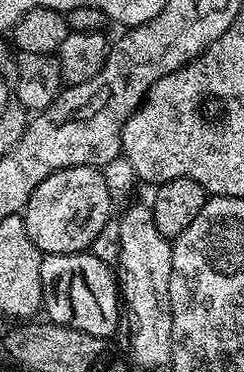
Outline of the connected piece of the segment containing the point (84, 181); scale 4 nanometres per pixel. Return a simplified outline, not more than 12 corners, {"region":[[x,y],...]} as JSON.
{"region":[[101,168],[48,175],[24,210],[47,253],[84,253],[112,220]]}

